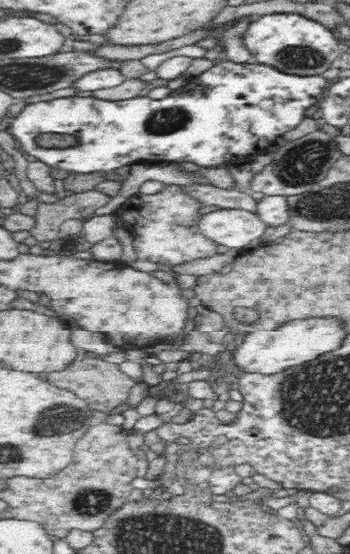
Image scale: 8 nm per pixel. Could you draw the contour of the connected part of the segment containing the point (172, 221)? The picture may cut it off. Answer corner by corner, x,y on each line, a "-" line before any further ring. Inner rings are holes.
166,184
154,195
144,195
140,191
131,195
115,214
122,219
123,228
132,233
137,259
172,268
216,254
217,243
198,230
198,223
203,218
199,209
204,207
204,202
186,191
184,186

